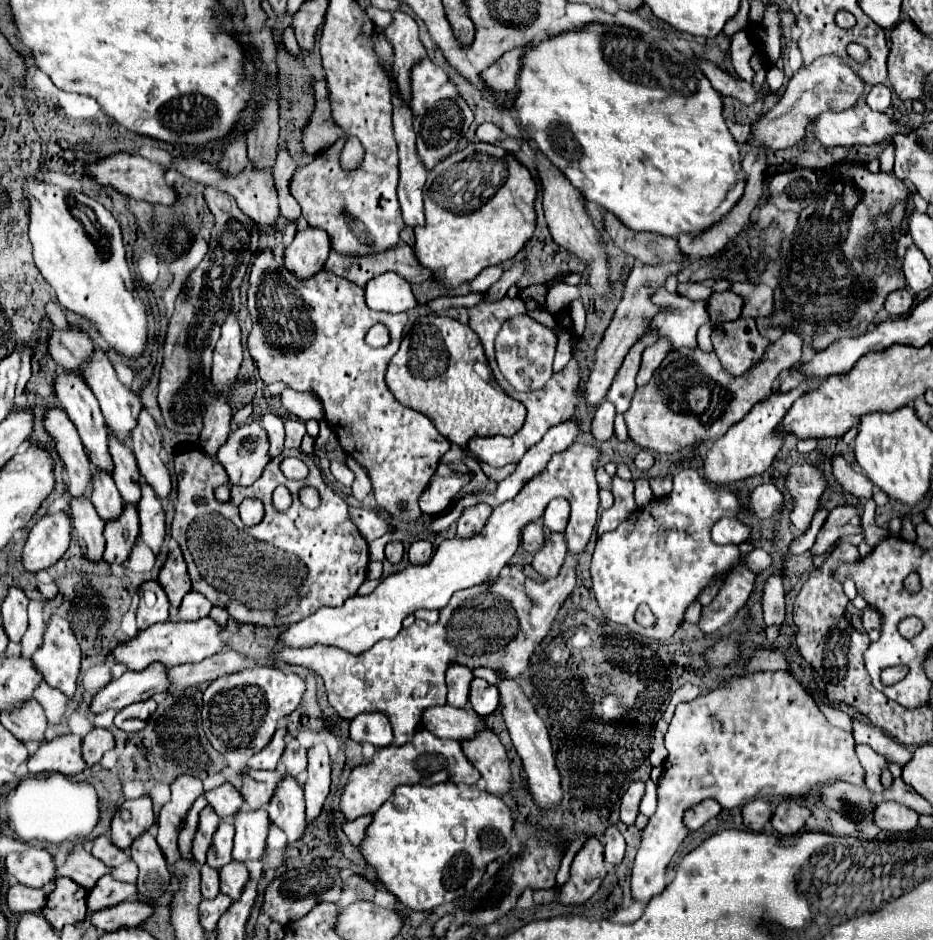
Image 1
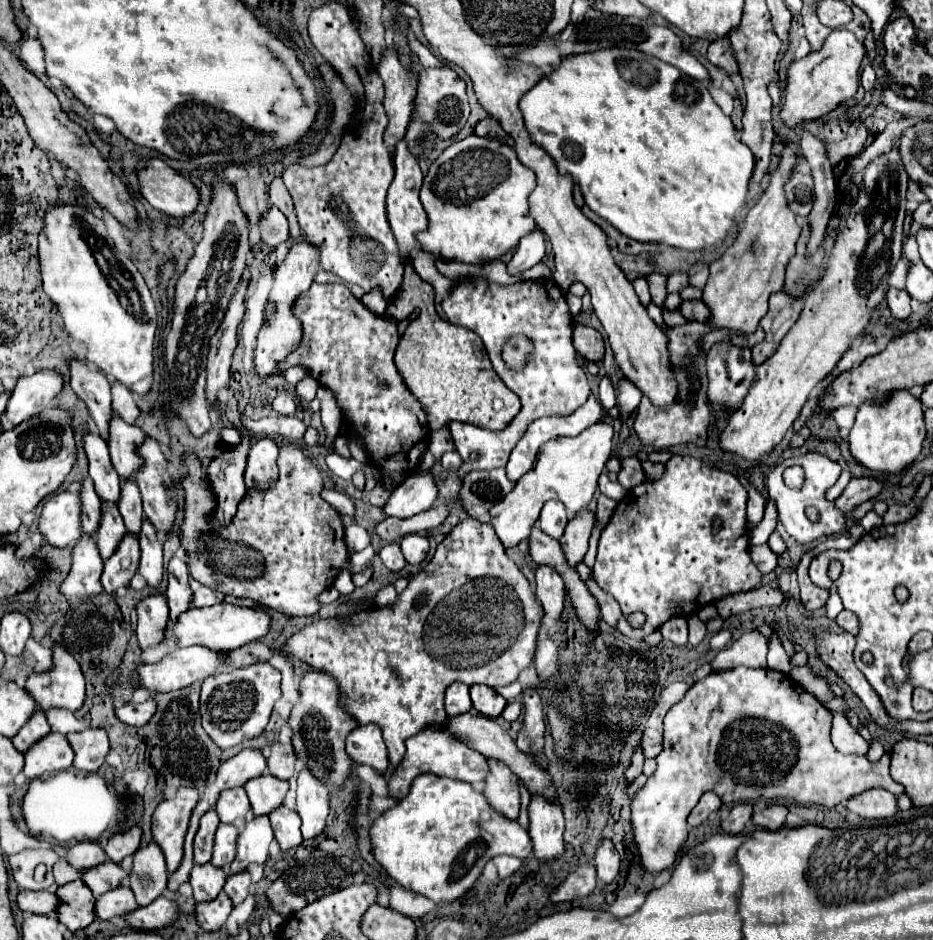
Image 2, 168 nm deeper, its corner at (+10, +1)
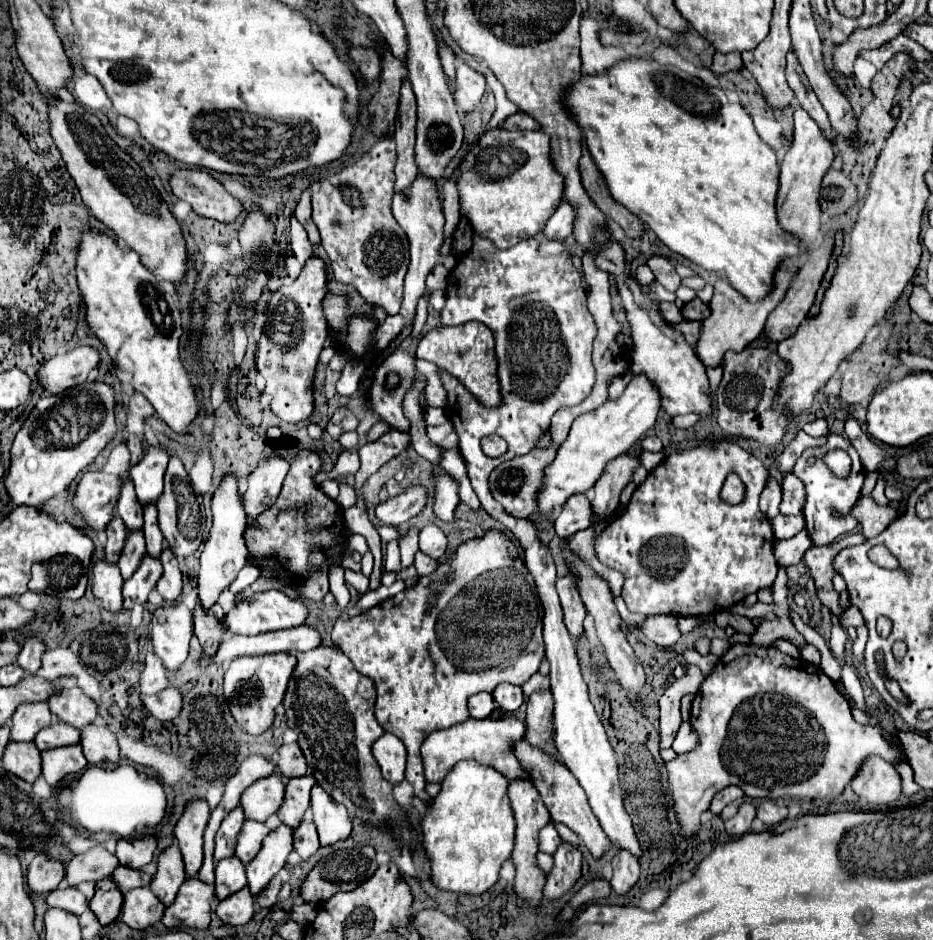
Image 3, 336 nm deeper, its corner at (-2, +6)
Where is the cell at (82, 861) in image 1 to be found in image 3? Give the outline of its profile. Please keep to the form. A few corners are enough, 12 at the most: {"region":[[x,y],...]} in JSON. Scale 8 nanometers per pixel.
{"region":[[121,868],[113,882],[125,894],[137,886],[147,886],[151,876],[141,870]]}

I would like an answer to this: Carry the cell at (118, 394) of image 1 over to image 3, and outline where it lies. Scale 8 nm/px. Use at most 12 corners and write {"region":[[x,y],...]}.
{"region":[[145,442],[129,470],[141,504],[161,496],[169,454]]}

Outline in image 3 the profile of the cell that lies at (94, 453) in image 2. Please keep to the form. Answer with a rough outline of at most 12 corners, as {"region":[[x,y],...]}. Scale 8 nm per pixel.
{"region":[[127,472],[117,512],[127,528],[141,528],[143,508]]}

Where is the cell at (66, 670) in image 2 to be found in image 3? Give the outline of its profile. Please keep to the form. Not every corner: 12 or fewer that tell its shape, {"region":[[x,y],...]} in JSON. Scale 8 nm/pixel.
{"region":[[57,688],[47,704],[79,730],[97,716],[95,700],[81,688]]}

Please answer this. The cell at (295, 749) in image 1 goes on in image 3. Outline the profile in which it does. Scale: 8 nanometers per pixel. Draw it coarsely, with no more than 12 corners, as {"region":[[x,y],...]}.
{"region":[[299,744],[279,748],[285,778],[305,776],[307,760]]}

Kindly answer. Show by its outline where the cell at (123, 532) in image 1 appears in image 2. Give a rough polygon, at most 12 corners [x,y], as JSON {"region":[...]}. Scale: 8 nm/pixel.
{"region":[[125,535],[105,561],[107,595],[125,591],[139,569],[139,541]]}

